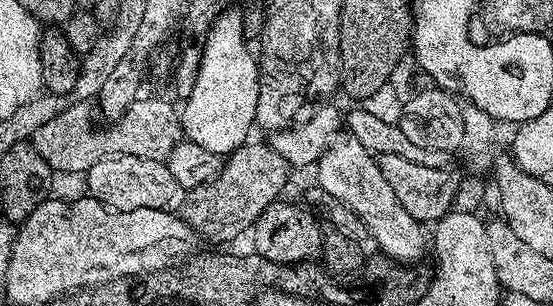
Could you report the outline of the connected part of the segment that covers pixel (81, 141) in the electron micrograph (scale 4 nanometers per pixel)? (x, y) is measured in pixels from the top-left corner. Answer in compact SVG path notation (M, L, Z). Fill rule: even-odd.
M136 99L124 110L124 114L117 120L107 123L107 128L94 128L90 121L90 107L86 102L72 102L56 118L44 122L40 130L32 137L34 149L48 162L52 172L62 172L71 174L85 174L96 162L100 162L109 156L135 156L136 158L148 158L149 160L166 161L172 154L172 150L178 145L178 141L183 139L184 129L180 119L179 109L173 108L169 99Z

